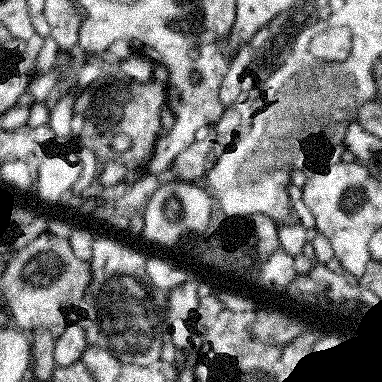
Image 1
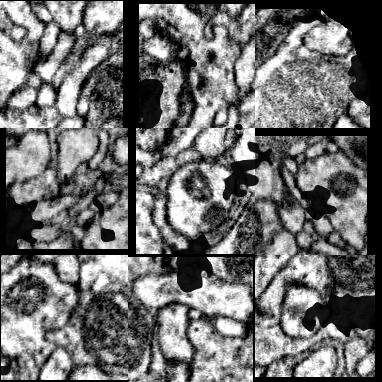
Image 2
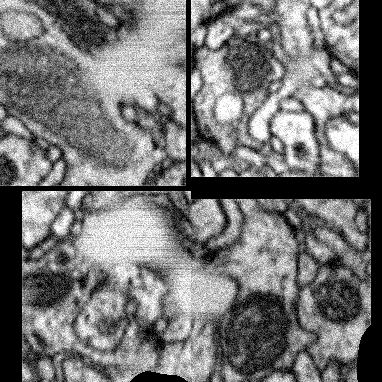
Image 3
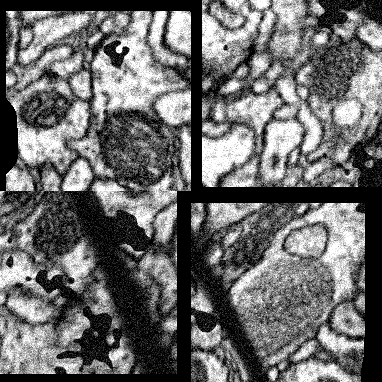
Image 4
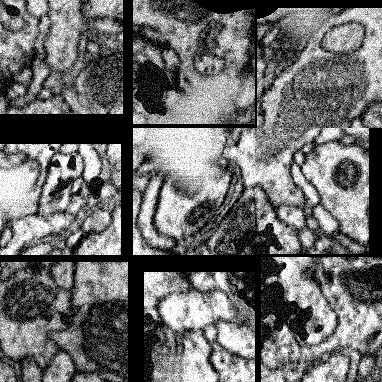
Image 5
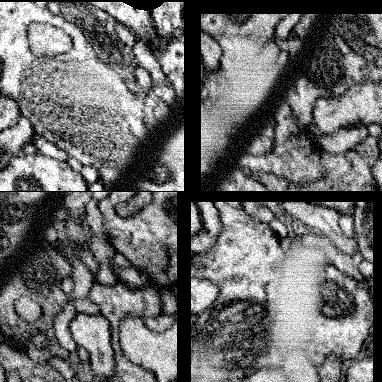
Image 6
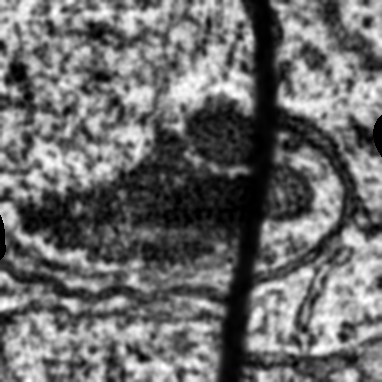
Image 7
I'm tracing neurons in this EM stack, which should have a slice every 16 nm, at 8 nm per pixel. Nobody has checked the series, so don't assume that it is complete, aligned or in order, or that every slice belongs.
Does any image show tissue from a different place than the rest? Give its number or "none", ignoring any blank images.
7

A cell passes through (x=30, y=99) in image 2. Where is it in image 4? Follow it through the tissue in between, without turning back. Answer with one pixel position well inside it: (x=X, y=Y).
(x=230, y=86)

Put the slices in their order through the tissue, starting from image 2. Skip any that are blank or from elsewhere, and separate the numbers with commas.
2, 1, 6, 4, 3, 5

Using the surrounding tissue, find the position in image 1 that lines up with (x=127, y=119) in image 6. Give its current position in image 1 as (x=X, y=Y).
(x=264, y=121)

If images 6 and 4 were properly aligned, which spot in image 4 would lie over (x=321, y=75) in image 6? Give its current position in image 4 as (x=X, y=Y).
(x=58, y=241)

